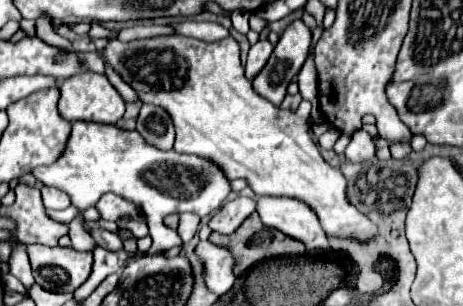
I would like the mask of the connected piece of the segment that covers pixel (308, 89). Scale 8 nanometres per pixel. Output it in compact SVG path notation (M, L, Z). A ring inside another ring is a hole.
M311 48L308 59L305 61L305 64L297 75L297 83L302 98L311 102L311 115L316 118L321 116L321 110L319 106L317 72L313 58L313 48Z

